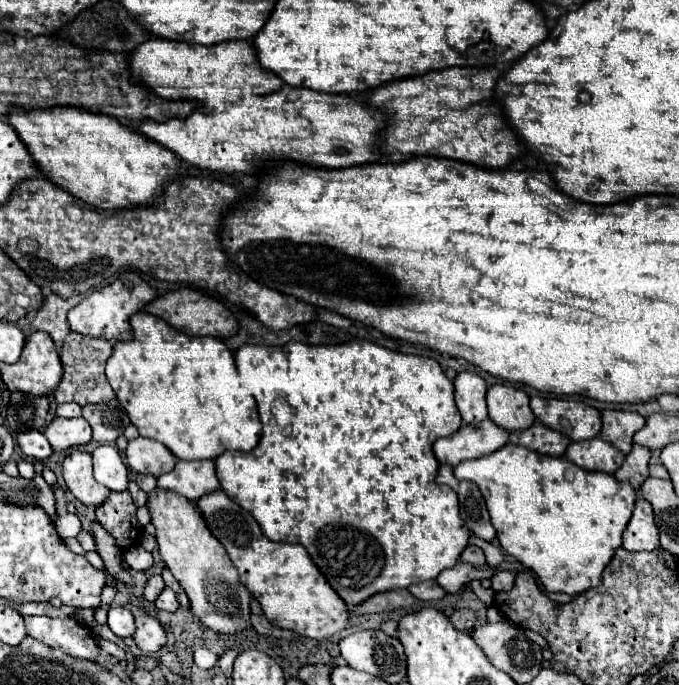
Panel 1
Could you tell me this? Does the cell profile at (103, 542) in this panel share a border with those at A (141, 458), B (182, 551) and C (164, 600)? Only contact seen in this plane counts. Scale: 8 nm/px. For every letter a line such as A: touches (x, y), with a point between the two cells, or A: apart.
A: apart
B: apart
C: apart

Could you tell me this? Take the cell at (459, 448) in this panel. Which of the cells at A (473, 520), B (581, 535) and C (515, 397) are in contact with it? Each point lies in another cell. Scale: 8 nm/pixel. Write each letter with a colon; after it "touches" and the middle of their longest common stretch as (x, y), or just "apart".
A: touches (447, 463)
B: touches (482, 455)
C: touches (498, 425)

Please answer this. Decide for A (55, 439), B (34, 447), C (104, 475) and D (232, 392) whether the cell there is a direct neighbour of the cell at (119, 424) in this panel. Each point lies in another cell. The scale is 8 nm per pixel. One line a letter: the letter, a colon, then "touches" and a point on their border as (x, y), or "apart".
A: touches (90, 427)
B: apart
C: touches (105, 443)
D: touches (123, 408)

